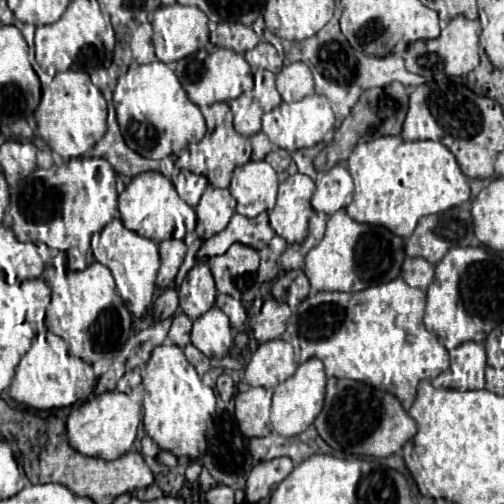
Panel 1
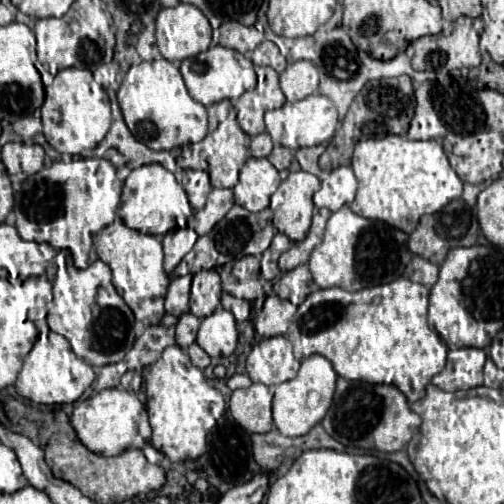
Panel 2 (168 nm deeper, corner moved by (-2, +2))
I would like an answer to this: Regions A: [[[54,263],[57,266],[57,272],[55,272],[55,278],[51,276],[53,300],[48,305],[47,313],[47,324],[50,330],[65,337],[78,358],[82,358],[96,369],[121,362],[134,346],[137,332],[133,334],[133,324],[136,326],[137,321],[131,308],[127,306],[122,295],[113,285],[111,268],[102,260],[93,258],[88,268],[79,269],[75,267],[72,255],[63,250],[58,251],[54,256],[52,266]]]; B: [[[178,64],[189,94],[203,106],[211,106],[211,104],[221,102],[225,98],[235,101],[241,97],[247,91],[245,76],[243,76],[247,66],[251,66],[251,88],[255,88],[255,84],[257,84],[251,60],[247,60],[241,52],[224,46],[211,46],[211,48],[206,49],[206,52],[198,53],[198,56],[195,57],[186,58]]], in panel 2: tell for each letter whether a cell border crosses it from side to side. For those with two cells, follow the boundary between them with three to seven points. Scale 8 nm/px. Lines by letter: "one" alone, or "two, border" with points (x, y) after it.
A: one
B: one

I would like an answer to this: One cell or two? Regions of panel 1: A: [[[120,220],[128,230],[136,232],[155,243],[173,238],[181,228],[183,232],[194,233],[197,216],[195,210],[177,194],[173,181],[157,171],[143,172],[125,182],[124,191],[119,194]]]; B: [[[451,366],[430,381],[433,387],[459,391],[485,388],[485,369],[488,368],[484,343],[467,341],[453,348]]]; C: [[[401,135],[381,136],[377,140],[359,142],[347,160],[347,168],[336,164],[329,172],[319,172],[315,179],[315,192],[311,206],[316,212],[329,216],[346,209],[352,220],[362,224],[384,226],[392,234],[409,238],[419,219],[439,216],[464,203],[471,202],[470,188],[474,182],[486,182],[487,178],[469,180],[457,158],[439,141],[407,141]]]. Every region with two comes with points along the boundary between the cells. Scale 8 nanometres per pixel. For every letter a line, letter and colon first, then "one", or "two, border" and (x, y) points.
A: one
B: one
C: two, border (347, 168), (353, 181), (353, 195), (346, 208)

